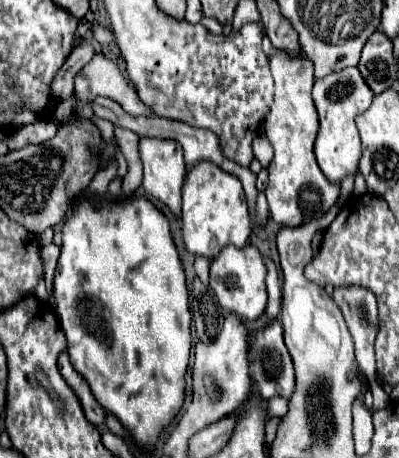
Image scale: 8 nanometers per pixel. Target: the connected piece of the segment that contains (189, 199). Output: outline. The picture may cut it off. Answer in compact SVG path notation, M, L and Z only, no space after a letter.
M210 161L196 163L182 187L182 235L186 249L192 255L214 259L220 249L228 243L244 247L252 233L252 217L244 199L244 189L240 179L222 171Z

